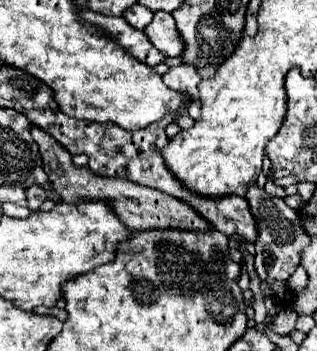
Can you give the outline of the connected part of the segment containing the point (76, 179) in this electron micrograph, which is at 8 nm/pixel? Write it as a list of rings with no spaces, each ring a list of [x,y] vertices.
[[[31,125],[31,135],[39,145],[39,153],[43,157],[43,169],[49,175],[53,195],[61,197],[65,203],[79,203],[85,199],[107,199],[123,223],[133,231],[151,231],[151,229],[171,229],[177,227],[177,231],[199,231],[199,227],[207,227],[207,231],[213,231],[207,219],[201,219],[201,215],[181,199],[175,199],[163,191],[143,187],[137,183],[131,183],[127,179],[109,179],[95,175],[89,167],[75,167],[73,157],[61,143],[57,143],[51,135],[47,135],[43,129]]]

